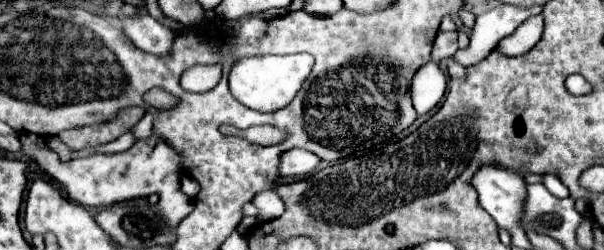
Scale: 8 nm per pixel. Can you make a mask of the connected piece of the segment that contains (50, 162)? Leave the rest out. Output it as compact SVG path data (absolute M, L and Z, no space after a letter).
M24 134L20 138L24 142L24 152L32 156L44 172L56 178L66 188L70 200L78 204L100 208L116 202L158 194L160 202L156 204L156 212L170 230L176 228L180 220L184 220L194 208L192 200L180 192L182 160L178 160L178 152L174 152L168 144L162 144L162 140L158 140L158 136L154 134L146 140L138 140L130 150L120 154L98 154L68 162L58 160L56 152L52 150L36 148L34 144L42 142L42 138L36 138L34 134Z

